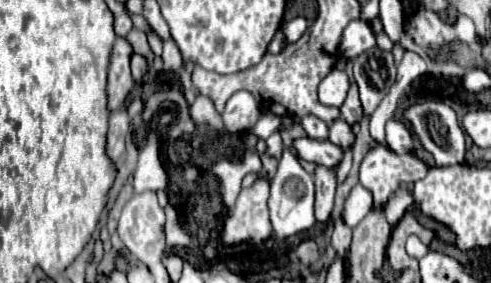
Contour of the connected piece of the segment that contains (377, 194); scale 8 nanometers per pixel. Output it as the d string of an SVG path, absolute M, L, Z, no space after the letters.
M377 145L365 155L359 171L359 181L373 193L375 207L383 207L401 183L423 179L425 173L427 165L413 153L397 155L391 151L391 147Z

